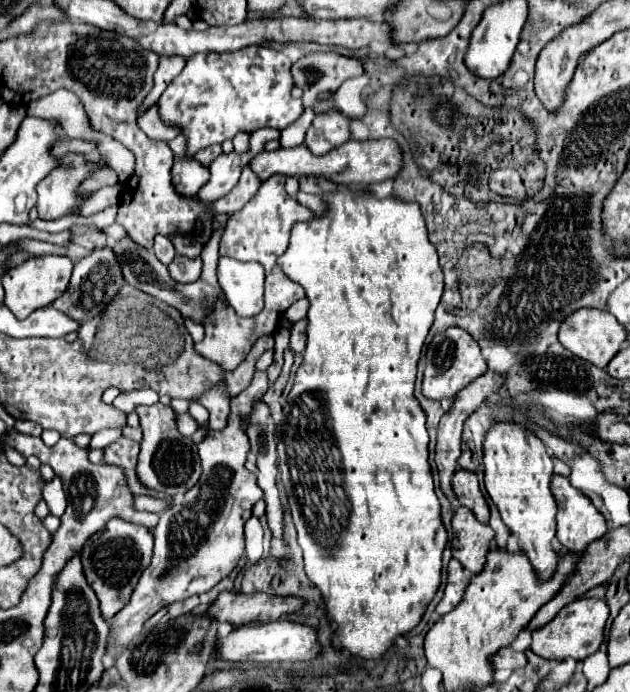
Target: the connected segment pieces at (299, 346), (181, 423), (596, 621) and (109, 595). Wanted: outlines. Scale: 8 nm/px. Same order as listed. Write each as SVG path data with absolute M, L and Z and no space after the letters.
M306 319L294 323L290 331L290 349L298 355L304 351L304 347L306 347Z
M182 413L182 415L176 417L176 429L178 429L182 435L190 437L190 435L198 429L198 423L196 423L188 413Z
M596 597L576 599L568 603L566 607L562 607L562 611L548 625L532 631L530 649L544 659L560 659L560 661L568 657L584 659L596 653L600 643L604 641L604 629L606 629L608 615L610 615L610 609L604 599L596 599Z
M110 519L110 523L102 531L92 535L88 543L84 543L80 551L84 575L90 587L96 591L96 597L100 599L100 611L104 619L114 617L120 611L120 607L128 603L132 587L136 587L144 567L148 567L152 559L152 543L154 539L150 529L128 523L124 519Z

